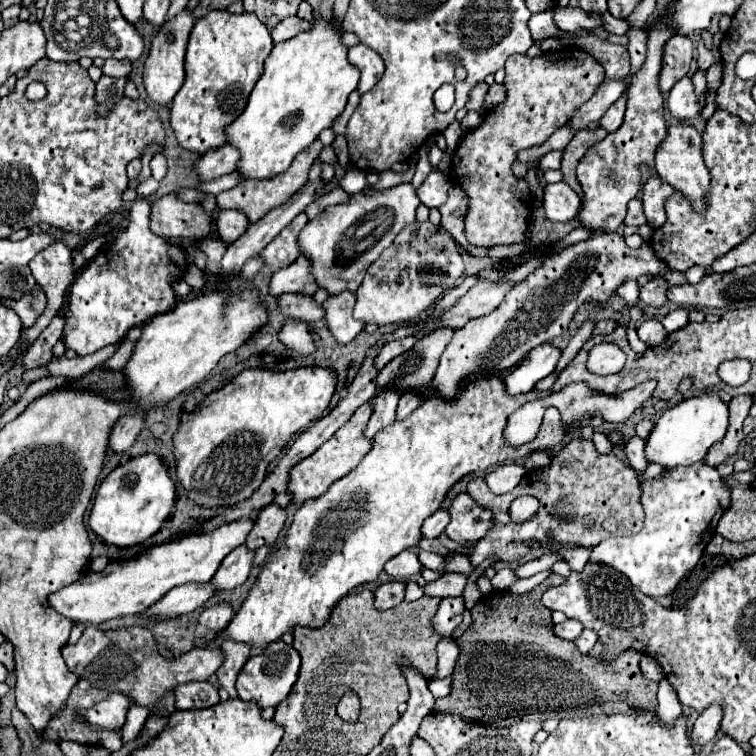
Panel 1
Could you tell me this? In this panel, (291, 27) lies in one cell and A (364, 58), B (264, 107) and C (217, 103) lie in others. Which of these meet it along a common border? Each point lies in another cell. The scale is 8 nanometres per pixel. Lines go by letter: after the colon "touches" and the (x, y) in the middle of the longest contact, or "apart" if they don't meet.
A: apart
B: touches (295, 35)
C: touches (271, 36)

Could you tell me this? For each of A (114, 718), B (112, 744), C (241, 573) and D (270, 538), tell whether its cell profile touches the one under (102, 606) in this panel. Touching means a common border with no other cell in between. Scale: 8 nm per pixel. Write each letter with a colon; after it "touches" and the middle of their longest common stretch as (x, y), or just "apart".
A: apart
B: touches (92, 625)
C: touches (222, 560)
D: touches (249, 529)

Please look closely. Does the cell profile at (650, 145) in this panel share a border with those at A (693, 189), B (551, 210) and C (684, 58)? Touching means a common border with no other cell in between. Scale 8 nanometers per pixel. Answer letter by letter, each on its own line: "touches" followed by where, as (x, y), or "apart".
A: touches (659, 147)
B: touches (579, 209)
C: touches (660, 65)

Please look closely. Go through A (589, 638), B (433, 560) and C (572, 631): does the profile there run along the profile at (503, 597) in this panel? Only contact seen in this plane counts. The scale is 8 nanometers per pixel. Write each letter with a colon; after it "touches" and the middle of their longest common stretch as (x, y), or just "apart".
A: touches (579, 649)
B: apart
C: touches (560, 636)

